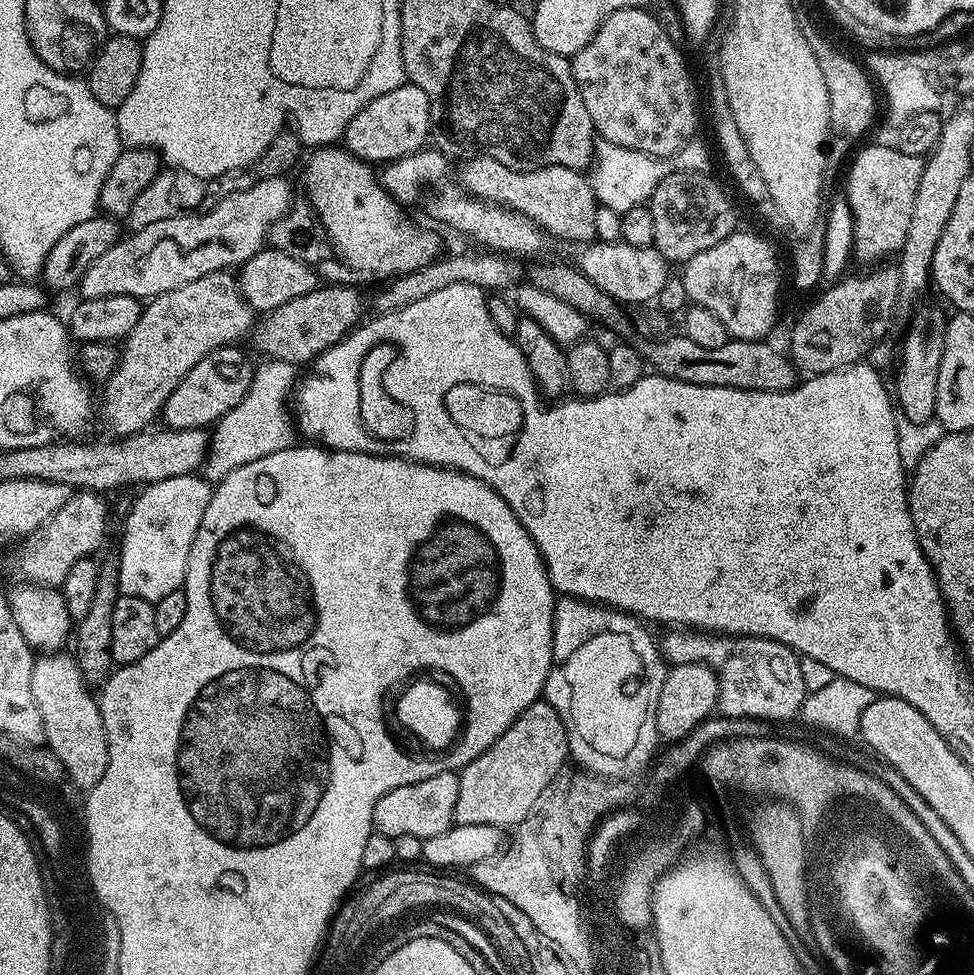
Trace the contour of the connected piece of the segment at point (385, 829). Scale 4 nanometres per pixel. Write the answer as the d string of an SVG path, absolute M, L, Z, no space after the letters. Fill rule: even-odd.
M451 771L434 774L430 778L422 778L422 782L410 782L410 786L398 786L390 790L374 806L373 829L383 836L395 838L400 835L416 835L422 841L442 834L453 827L459 785L459 775Z

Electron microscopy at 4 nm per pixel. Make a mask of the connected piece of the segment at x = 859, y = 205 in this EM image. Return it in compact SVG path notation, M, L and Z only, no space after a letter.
M872 144L851 157L852 169L848 172L848 190L846 197L853 216L853 242L851 255L864 264L872 264L883 256L895 257L900 247L908 240L910 214L914 214L914 198L918 190L920 175L924 169L924 160L900 151L899 147L887 148L884 144Z

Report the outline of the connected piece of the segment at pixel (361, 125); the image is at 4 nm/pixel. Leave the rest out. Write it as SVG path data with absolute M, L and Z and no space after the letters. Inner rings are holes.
M404 82L399 88L390 88L381 96L371 97L365 108L353 112L352 119L347 121L343 139L348 150L361 160L391 162L410 158L421 151L427 145L424 143L431 128L434 128L432 107L426 94L418 85Z

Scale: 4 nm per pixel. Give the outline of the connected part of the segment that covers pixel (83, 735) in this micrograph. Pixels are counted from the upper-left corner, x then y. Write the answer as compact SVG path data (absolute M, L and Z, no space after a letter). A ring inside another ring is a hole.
M48 654L37 659L32 665L32 693L36 699L38 710L44 722L44 737L47 747L52 747L54 755L60 759L62 767L68 771L67 779L74 783L80 790L91 790L95 784L106 774L108 765L108 743L106 730L102 722L100 705L97 697L91 696L89 687L84 682L84 676L76 667L75 659L63 660L63 655Z

